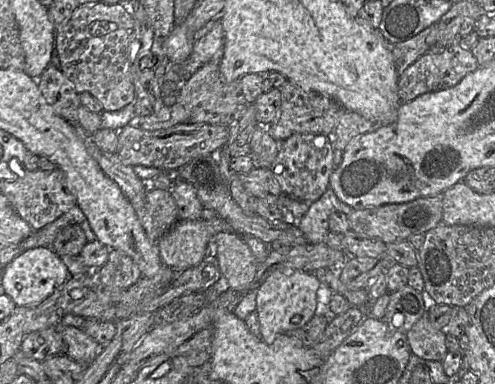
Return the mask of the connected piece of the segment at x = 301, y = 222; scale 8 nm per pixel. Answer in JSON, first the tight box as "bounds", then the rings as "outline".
{"bounds":[294,188,355,243],"outline":[[[329,188],[318,200],[310,203],[307,213],[294,223],[303,232],[307,243],[325,243],[329,230],[329,216],[333,212],[351,214],[355,209],[342,202]]]}

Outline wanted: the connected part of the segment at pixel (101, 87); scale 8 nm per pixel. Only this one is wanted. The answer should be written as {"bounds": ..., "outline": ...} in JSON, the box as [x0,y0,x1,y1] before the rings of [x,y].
{"bounds":[55,1,135,111],"outline":[[[103,1],[88,2],[78,8],[76,8],[70,15],[67,21],[63,22],[63,25],[59,26],[55,31],[55,54],[59,58],[59,68],[72,83],[77,93],[89,92],[93,95],[101,104],[104,111],[117,111],[133,102],[135,99],[135,87],[132,81],[132,66],[131,66],[131,54],[130,45],[133,40],[133,17],[127,4],[106,4]]]}

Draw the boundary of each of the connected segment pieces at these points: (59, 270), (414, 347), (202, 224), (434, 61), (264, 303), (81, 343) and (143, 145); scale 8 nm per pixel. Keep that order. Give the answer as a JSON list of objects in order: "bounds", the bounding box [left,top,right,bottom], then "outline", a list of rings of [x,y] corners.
[{"bounds":[1,247,70,306],"outline":[[[51,247],[27,249],[16,256],[1,271],[1,287],[16,306],[38,304],[61,287],[70,277],[66,265]]]},{"bounds":[406,310,448,362],"outline":[[[428,310],[406,333],[412,354],[424,360],[442,362],[448,352],[446,334],[430,322]]]},{"bounds":[157,217,234,272],"outline":[[[220,217],[212,220],[178,219],[157,242],[160,258],[176,272],[196,266],[204,260],[209,239],[219,232],[234,230]]]},{"bounds":[398,40,478,102],"outline":[[[457,40],[441,49],[430,50],[411,64],[399,77],[398,96],[400,102],[410,102],[424,93],[453,87],[478,67],[477,59],[471,50],[462,48]]]},{"bounds":[255,269,321,345],"outline":[[[296,269],[274,271],[263,280],[256,292],[255,309],[260,324],[261,340],[270,345],[277,336],[308,323],[316,313],[320,284],[321,280],[315,273]]]},{"bounds":[60,325,101,364],"outline":[[[60,325],[60,333],[66,346],[65,355],[76,362],[89,364],[101,349],[101,346],[81,328]]]},{"bounds":[115,123,229,170],"outline":[[[182,123],[154,131],[143,130],[136,124],[130,124],[115,131],[118,136],[116,154],[125,165],[141,165],[163,170],[176,170],[195,158],[210,155],[226,146],[229,138],[228,126],[207,123]]]}]

